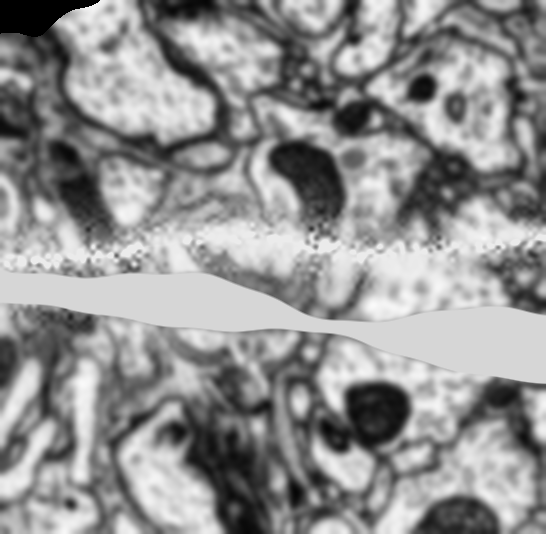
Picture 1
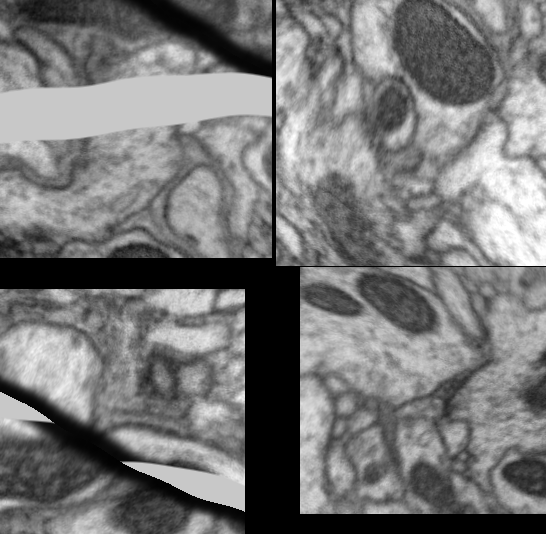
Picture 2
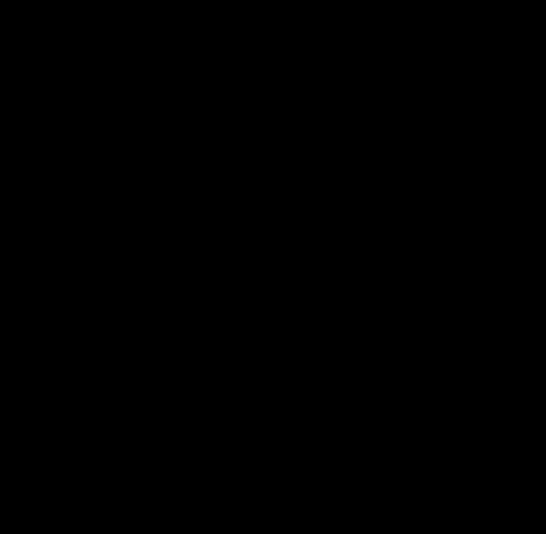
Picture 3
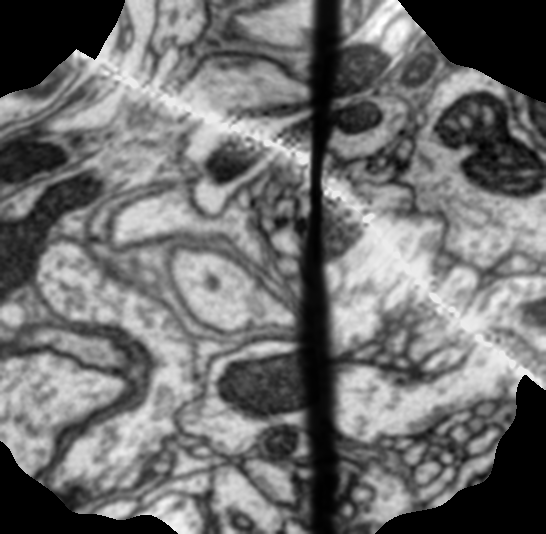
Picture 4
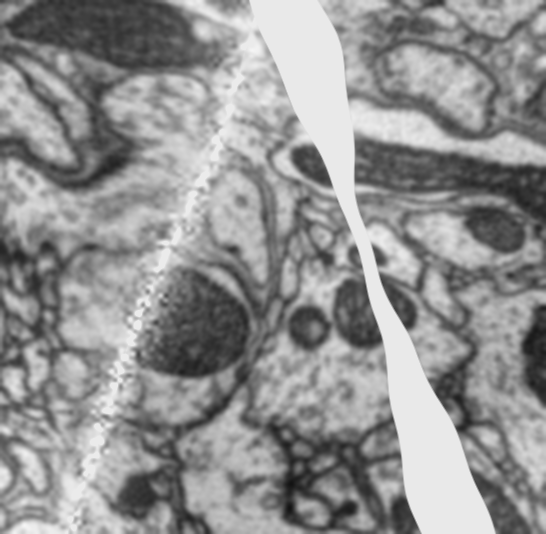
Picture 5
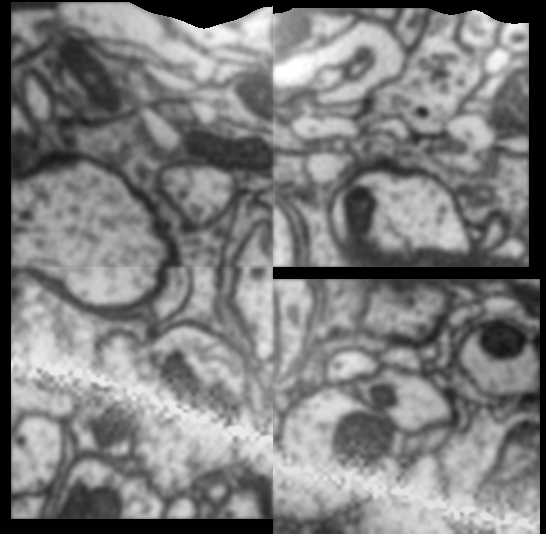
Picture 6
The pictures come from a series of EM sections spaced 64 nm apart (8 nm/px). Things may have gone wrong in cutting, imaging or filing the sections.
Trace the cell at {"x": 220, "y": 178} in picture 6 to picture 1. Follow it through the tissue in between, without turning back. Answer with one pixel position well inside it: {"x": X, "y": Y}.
{"x": 129, "y": 186}

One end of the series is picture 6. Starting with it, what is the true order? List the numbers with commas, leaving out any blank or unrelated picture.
6, 1, 4, 5, 2

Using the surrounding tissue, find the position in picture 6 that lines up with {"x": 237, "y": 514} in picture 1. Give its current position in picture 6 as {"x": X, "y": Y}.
{"x": 430, "y": 259}

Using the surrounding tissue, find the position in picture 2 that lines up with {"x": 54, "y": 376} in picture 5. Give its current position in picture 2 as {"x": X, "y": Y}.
{"x": 329, "y": 126}

